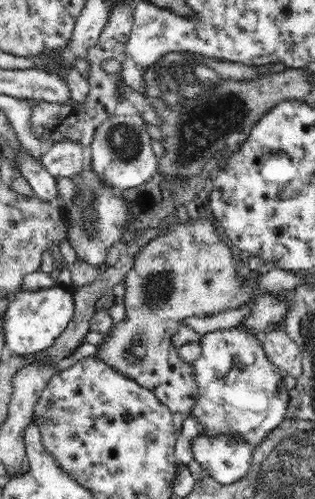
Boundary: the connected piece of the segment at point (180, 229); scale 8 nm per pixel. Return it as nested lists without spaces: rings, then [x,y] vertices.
[[[198,218],[186,223],[172,224],[160,235],[144,244],[134,256],[133,266],[125,273],[126,290],[124,295],[125,319],[117,322],[107,333],[107,340],[99,345],[97,361],[112,366],[117,373],[125,374],[147,388],[172,413],[189,412],[194,408],[198,390],[194,385],[194,364],[186,364],[180,358],[177,348],[157,348],[172,344],[172,338],[180,328],[184,318],[189,316],[213,315],[241,306],[249,302],[256,279],[237,278],[239,267],[231,255],[231,249],[219,237],[213,223],[207,218]]]

